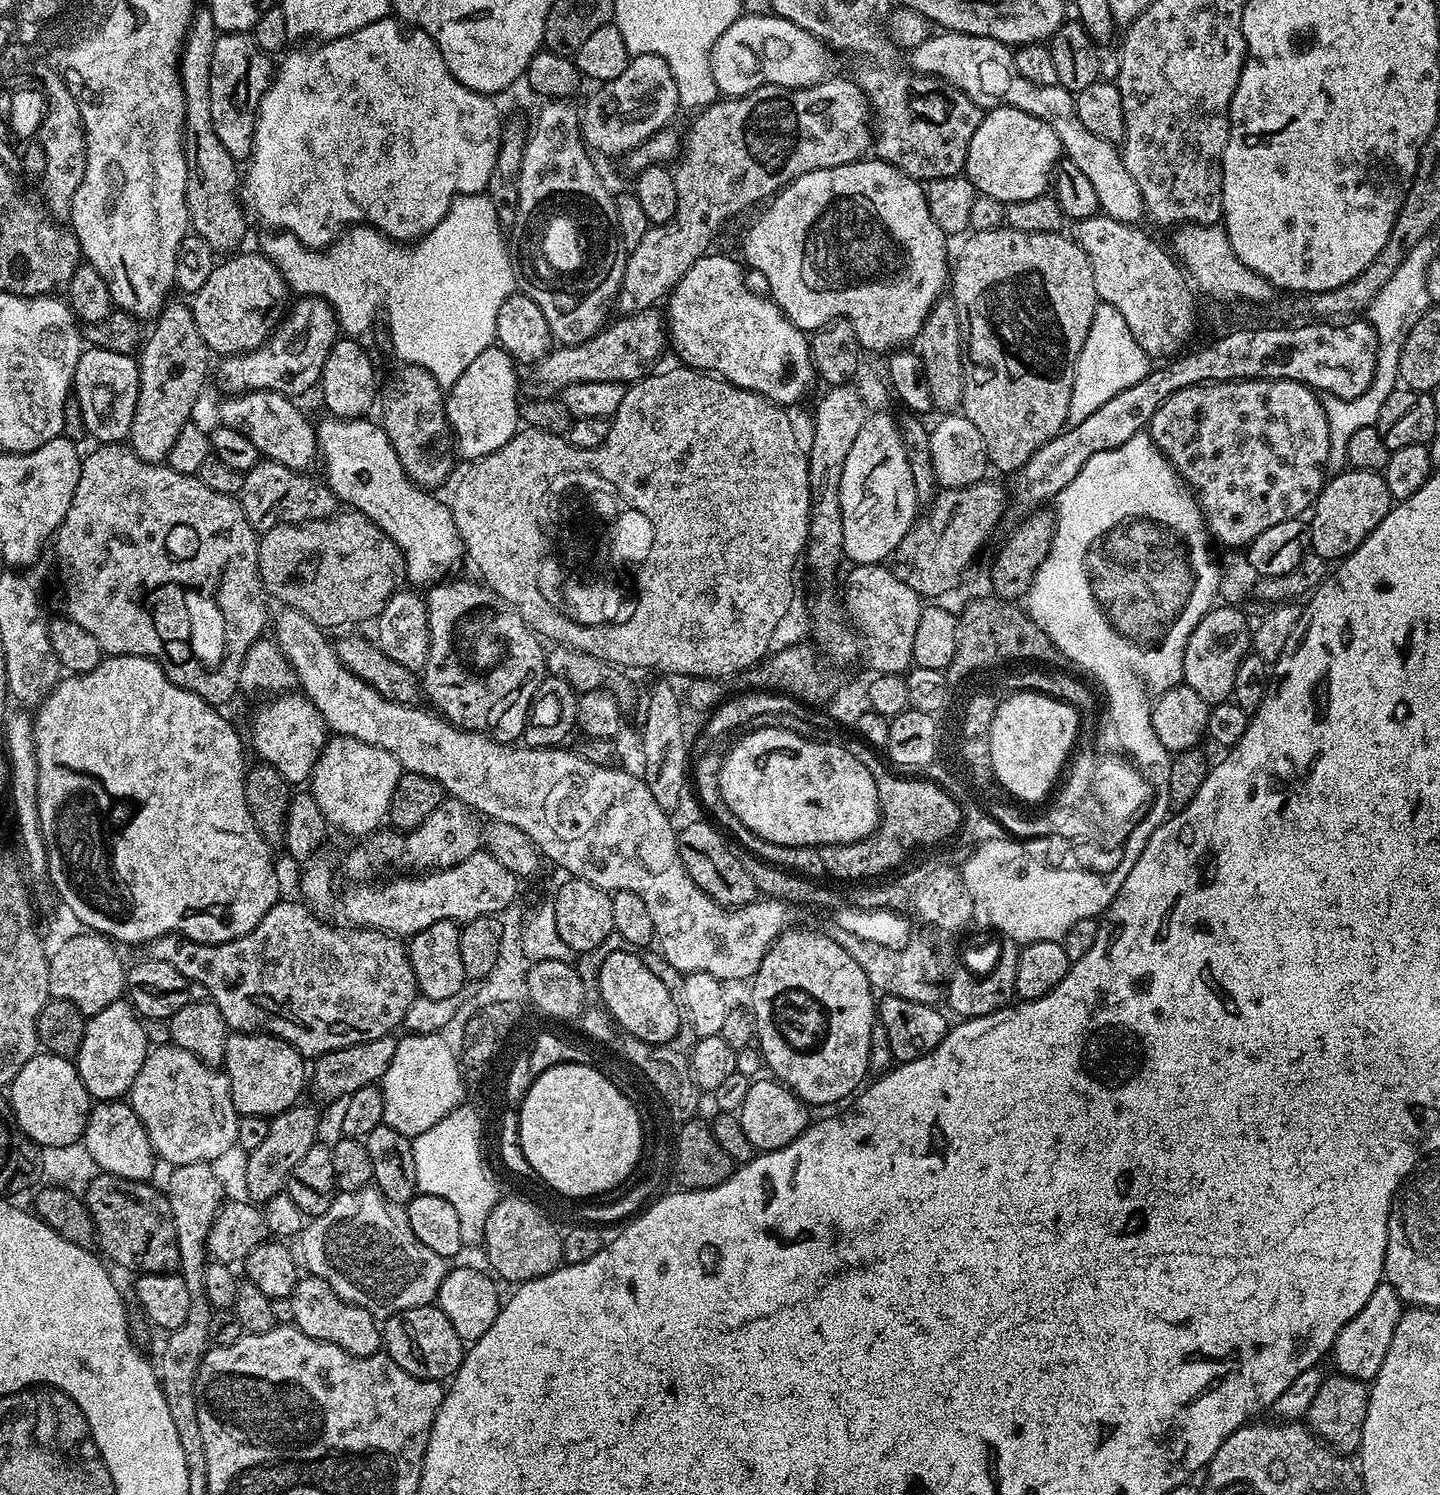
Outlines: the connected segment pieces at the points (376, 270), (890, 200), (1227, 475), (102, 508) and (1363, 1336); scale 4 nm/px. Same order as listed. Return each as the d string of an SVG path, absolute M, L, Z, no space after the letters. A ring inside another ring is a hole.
M477 194L475 196L456 197L456 201L452 203L450 210L442 218L442 222L438 222L438 226L434 226L434 230L421 236L411 246L405 246L403 243L391 240L377 228L352 226L333 244L329 244L323 250L307 248L302 242L298 242L298 238L294 238L291 232L281 231L277 231L275 234L264 234L268 236L261 238L258 248L264 257L272 261L274 267L284 275L284 280L293 293L300 296L321 296L336 311L336 323L339 324L341 333L347 334L349 337L356 338L359 337L359 332L365 331L367 333L369 331L368 300L388 300L386 319L392 334L395 355L400 355L404 359L401 361L407 362L409 365L425 368L439 382L441 388L447 390L454 382L458 382L458 378L462 378L462 370L466 370L466 366L470 366L470 362L474 362L474 358L478 358L478 354L482 354L482 350L486 350L493 343L496 323L498 322L498 310L502 310L502 302L506 302L506 298L513 295L514 289L517 287L516 274L512 271L513 257L508 256L508 248L504 245L504 236L500 231L502 231L502 225L496 213L494 202L486 194Z
M861 158L853 164L843 164L826 170L814 170L802 174L798 179L791 180L785 188L775 193L767 201L766 207L768 209L749 226L748 233L744 236L745 257L743 256L743 259L746 264L746 259L748 259L747 267L749 269L751 269L750 267L757 268L764 275L764 280L768 283L769 288L767 291L770 293L771 299L775 300L777 306L784 311L785 318L794 322L794 326L798 326L805 334L815 332L823 324L829 324L831 320L849 320L854 326L854 334L865 353L884 352L883 354L888 354L915 341L916 335L922 330L922 322L926 322L929 310L941 297L940 290L943 286L945 289L950 278L949 241L946 239L944 231L938 226L938 222L934 222L934 218L930 214L921 181L915 180L914 177L908 176L884 160Z
M1227 380L1221 384L1195 384L1186 390L1178 390L1178 394L1170 394L1162 406L1154 414L1150 425L1152 441L1176 467L1176 473L1182 477L1185 484L1194 489L1194 495L1200 503L1200 512L1204 515L1204 526L1208 535L1228 550L1240 550L1251 544L1262 530L1270 530L1270 526L1278 526L1278 522L1295 520L1303 517L1316 503L1320 489L1326 483L1326 469L1328 468L1328 451L1330 450L1330 430L1326 422L1326 414L1321 397L1313 389L1293 380Z
M127 443L119 444L101 444L95 445L96 449L92 453L85 455L80 461L80 477L78 478L78 490L74 490L74 498L70 498L70 510L66 510L66 518L60 524L60 531L54 537L54 548L56 544L56 556L60 559L60 584L64 587L64 608L63 615L68 619L78 622L78 626L82 626L85 630L90 630L90 634L94 634L94 638L98 638L98 646L102 646L105 654L110 656L146 656L156 661L164 672L173 682L180 688L190 690L194 694L198 694L203 700L209 702L217 702L216 700L228 700L232 695L237 695L240 686L240 671L242 670L242 662L246 658L246 650L250 650L250 646L255 640L261 639L265 635L264 627L268 624L268 604L264 583L260 577L258 570L258 546L260 541L258 534L250 526L250 522L246 522L246 514L240 509L239 499L227 496L226 494L218 494L214 490L210 490L210 486L206 486L200 481L199 475L187 476L186 474L178 474L178 470L169 468L167 463L151 464L142 458L136 456L136 451Z
M1381 1282L1370 1294L1366 1306L1362 1306L1360 1313L1338 1334L1335 1344L1332 1345L1331 1359L1336 1359L1335 1371L1342 1376L1349 1376L1355 1380L1371 1382L1375 1380L1382 1362L1386 1358L1386 1350L1390 1350L1390 1342L1394 1338L1394 1330L1400 1321L1402 1301L1400 1296L1387 1282Z

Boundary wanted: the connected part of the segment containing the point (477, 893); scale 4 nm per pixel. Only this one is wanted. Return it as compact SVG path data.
M481 850L475 852L470 858L466 858L462 862L458 862L452 868L438 868L435 870L425 871L423 874L400 874L397 880L388 880L385 884L381 882L372 882L367 886L356 886L352 893L344 900L344 916L349 925L359 926L362 928L371 928L378 932L387 932L397 938L411 938L415 932L426 930L426 926L434 926L434 922L442 922L443 920L455 920L457 922L467 922L478 918L479 916L494 916L503 913L503 908L508 908L512 904L512 899L516 896L516 884L518 884L518 877L510 870L506 870L506 866L502 866L502 862L498 862L498 858L494 858L491 852Z

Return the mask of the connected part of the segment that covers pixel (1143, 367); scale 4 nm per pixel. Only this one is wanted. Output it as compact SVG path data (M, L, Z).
M1100 302L1094 310L1094 322L1090 322L1090 334L1086 334L1086 342L1076 359L1074 370L1074 390L1070 394L1070 410L1068 424L1075 426L1090 414L1098 410L1114 394L1126 390L1126 386L1134 386L1134 382L1142 382L1150 370L1150 358L1134 342L1134 334L1130 334L1130 326L1126 326L1122 314L1114 310L1114 306Z

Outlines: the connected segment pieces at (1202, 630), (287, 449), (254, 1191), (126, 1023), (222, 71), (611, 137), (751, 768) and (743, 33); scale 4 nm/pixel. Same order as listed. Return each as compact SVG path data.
M1214 606L1202 618L1202 622L1194 626L1194 634L1190 634L1186 642L1183 683L1210 706L1232 700L1234 674L1238 674L1242 658L1250 652L1250 623L1240 611L1236 606Z
M242 392L229 395L220 404L219 423L225 428L245 432L258 446L261 457L278 462L295 472L308 472L312 463L317 463L316 429L313 421L308 421L296 409L295 399L280 392Z
M304 1102L297 1103L285 1112L268 1120L266 1138L254 1151L247 1153L244 1164L244 1192L243 1195L257 1206L268 1203L278 1193L285 1191L288 1186L288 1175L294 1166L310 1150L312 1144L317 1143L316 1131L320 1128L320 1120L312 1108L307 1108Z
M121 998L106 1006L106 1010L98 1010L98 1014L87 1017L82 1046L74 1063L93 1101L120 1100L131 1093L134 1078L138 1078L138 1070L142 1070L142 1062L149 1051L144 1020L136 1015L127 999Z
M225 32L217 35L214 42L214 58L210 62L210 114L214 122L214 134L218 134L218 142L222 142L222 146L226 146L228 153L238 162L247 161L252 155L256 110L274 75L274 64L268 60L271 60L269 53L263 52L251 35L243 32Z
M654 54L631 57L618 78L603 81L597 88L600 89L588 100L588 116L587 112L581 115L580 130L589 149L604 156L623 157L656 132L667 129L672 115L680 108L674 74L670 74L670 66Z
M753 727L745 731L740 741L723 757L723 764L720 768L720 792L721 798L725 800L726 806L733 811L734 817L742 822L743 826L749 828L754 834L758 834L764 840L769 840L782 846L831 846L833 844L853 844L859 840L865 840L876 831L876 825L880 822L880 799L874 778L858 758L854 758L851 747L840 742L825 742L823 739L807 740L807 735L799 732L791 732L785 728L761 728Z
M741 14L714 43L712 73L717 93L724 98L750 94L767 84L783 88L809 88L837 75L837 53L802 26L794 26L775 14L748 16Z

